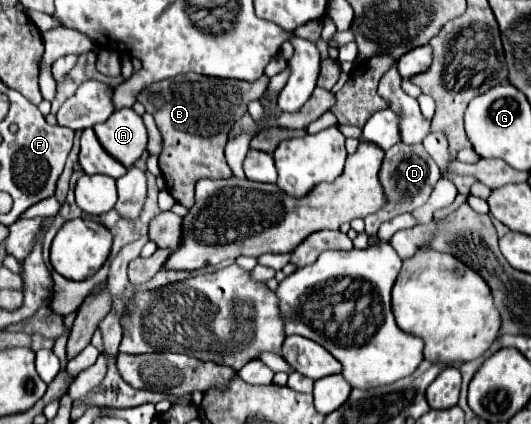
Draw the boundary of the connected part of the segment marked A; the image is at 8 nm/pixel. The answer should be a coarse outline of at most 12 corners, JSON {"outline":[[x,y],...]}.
{"outline":[[119,109],[93,129],[105,151],[131,167],[147,147],[133,109]]}

